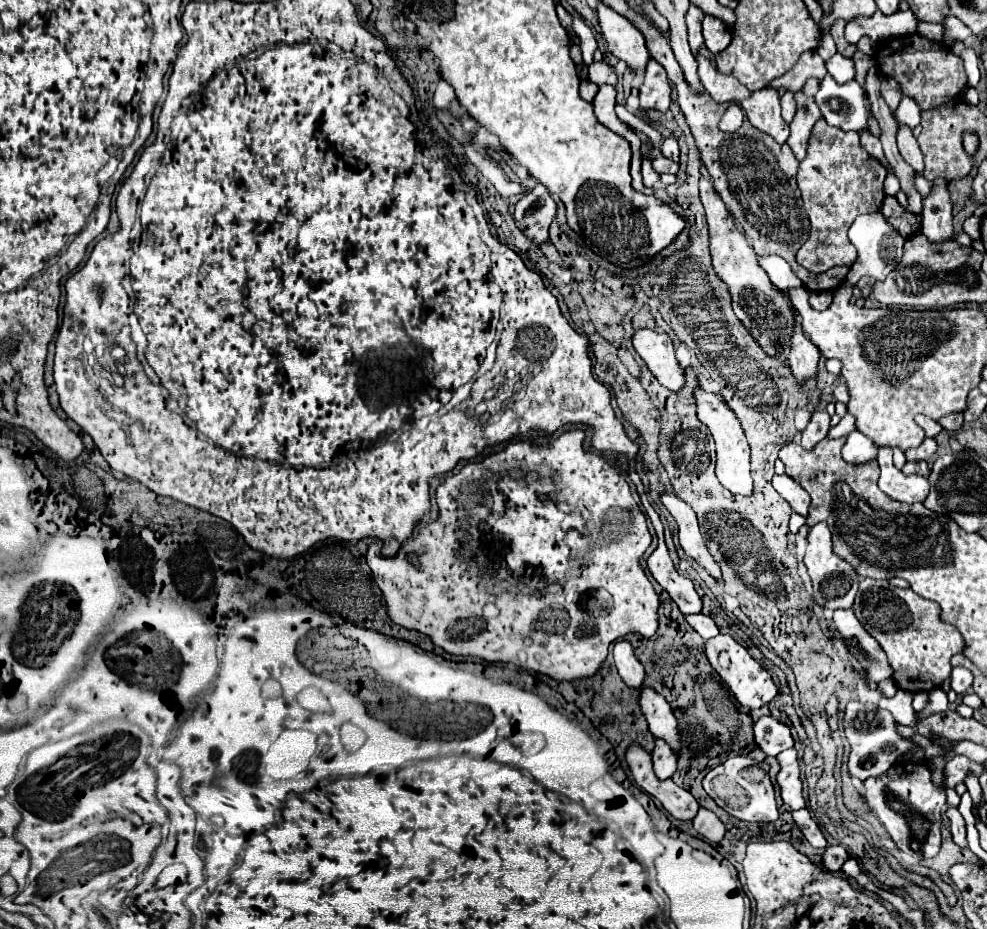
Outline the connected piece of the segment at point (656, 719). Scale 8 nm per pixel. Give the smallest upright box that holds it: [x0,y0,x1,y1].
[640,688,682,754]

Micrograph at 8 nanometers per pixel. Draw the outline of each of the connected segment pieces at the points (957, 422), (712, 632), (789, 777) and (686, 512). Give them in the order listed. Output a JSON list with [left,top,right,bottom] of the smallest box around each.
[[938,414,964,432],[686,614,718,640],[778,748,808,810],[662,494,722,580]]

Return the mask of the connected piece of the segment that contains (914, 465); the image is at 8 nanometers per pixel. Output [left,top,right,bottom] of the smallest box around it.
[902,460,930,476]

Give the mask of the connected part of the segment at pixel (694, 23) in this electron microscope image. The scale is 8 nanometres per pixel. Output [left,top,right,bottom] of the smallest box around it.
[686,4,704,54]

